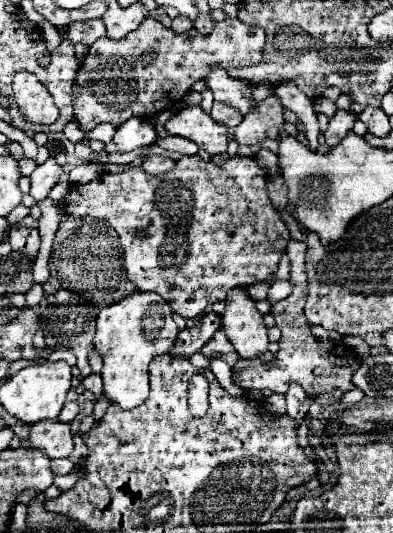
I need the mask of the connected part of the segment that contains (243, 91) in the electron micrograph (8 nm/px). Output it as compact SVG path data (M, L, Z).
M211 70L205 76L205 84L213 92L215 100L241 110L241 114L247 114L251 108L255 108L253 86L245 80L229 78L225 70Z

